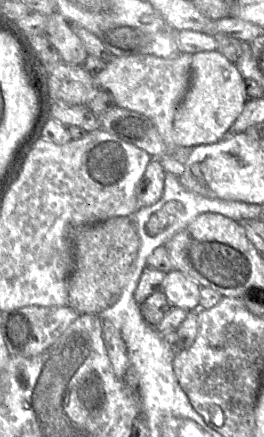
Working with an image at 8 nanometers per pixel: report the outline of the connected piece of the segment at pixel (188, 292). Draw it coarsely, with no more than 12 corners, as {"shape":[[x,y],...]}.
{"shape":[[177,269],[163,293],[173,307],[198,310],[201,286]]}

